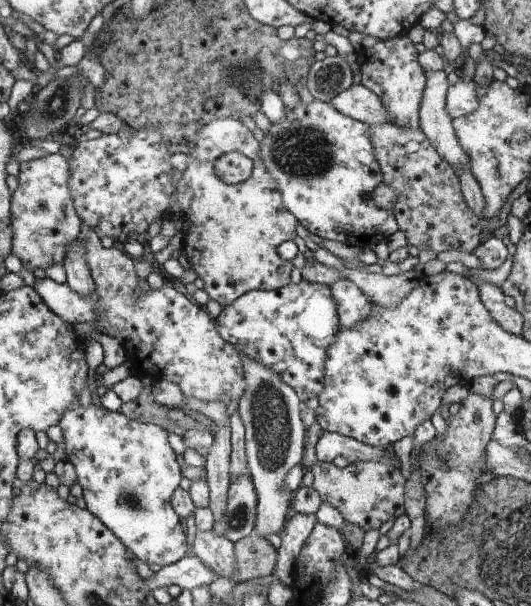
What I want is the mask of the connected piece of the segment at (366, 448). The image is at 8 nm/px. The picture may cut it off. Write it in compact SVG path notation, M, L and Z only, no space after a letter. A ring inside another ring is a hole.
M330 431L322 432L322 436L316 444L316 456L320 462L333 462L336 456L348 458L352 462L368 462L368 460L380 460L380 458L392 458L392 452L386 448L362 444L355 438L350 438Z

